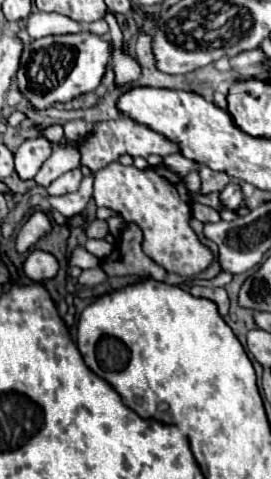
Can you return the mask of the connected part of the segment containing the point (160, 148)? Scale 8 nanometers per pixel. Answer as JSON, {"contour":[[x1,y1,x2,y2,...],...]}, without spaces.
{"contour":[[127,116,117,118,117,120,107,120,107,122,95,122,93,128,91,128,91,132,89,132,89,136,85,138,85,142,79,144,81,166,87,166,91,172,103,170,105,166,109,166,111,162,117,162,125,154,129,154,133,158,137,158,137,156,151,156,151,154,165,156,165,154,173,154,177,150,179,150,177,144,173,144,165,136,153,132,151,128,133,122]]}

